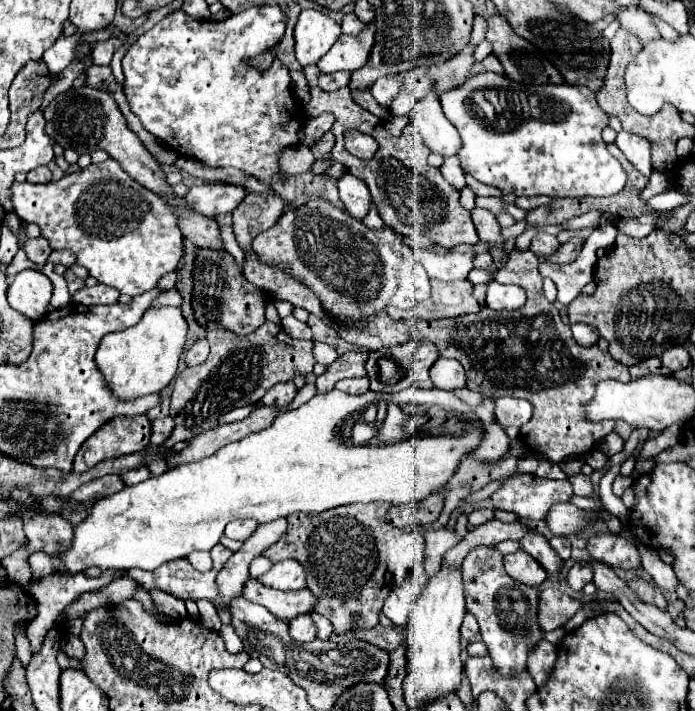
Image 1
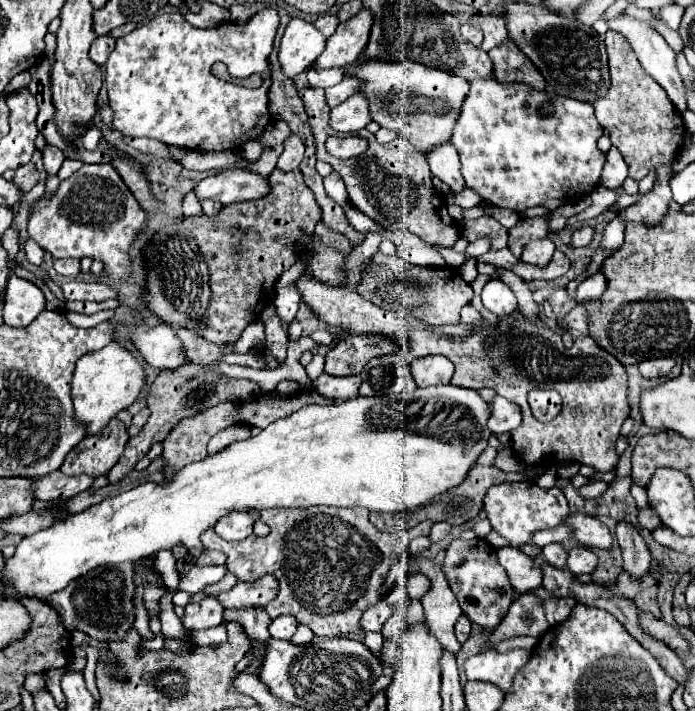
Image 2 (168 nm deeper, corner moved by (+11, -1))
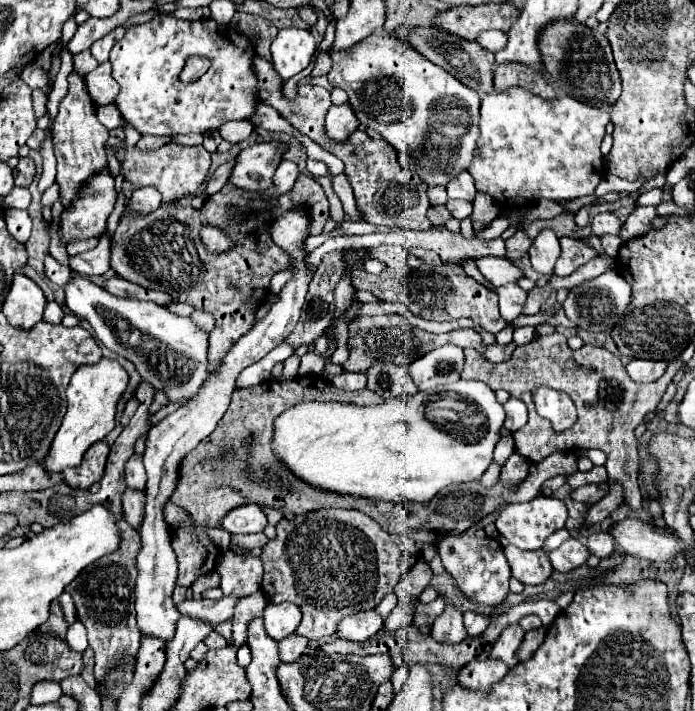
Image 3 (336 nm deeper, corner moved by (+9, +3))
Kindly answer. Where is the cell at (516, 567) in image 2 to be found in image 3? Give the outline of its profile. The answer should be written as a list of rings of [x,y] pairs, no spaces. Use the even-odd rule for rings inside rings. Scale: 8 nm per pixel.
[[[507,544],[505,556],[511,566],[513,578],[517,578],[523,584],[543,584],[553,574],[551,562],[543,550],[525,552]]]

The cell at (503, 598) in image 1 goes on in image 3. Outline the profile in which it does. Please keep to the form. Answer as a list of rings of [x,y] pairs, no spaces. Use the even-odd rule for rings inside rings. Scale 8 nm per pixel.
[[[469,534],[447,536],[437,544],[437,548],[445,570],[457,582],[459,590],[469,602],[483,608],[495,608],[507,598],[511,568],[503,556],[501,544],[495,538],[477,538]]]

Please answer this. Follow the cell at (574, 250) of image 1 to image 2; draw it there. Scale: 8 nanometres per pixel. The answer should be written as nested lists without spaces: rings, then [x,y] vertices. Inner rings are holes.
[[[581,226],[581,228],[577,228],[575,232],[573,232],[573,236],[571,236],[571,244],[573,246],[587,246],[591,240],[593,240],[593,234],[595,234],[595,228],[593,226]]]

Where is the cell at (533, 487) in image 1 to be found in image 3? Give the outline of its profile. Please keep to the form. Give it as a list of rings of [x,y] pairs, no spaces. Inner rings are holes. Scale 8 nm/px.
[[[535,496],[531,502],[507,504],[505,508],[501,508],[501,512],[495,520],[495,526],[497,526],[499,534],[503,538],[507,538],[507,542],[511,542],[513,546],[517,546],[521,550],[539,550],[539,548],[543,548],[543,542],[549,534],[553,534],[555,530],[565,526],[565,520],[567,520],[567,506],[563,500]]]

